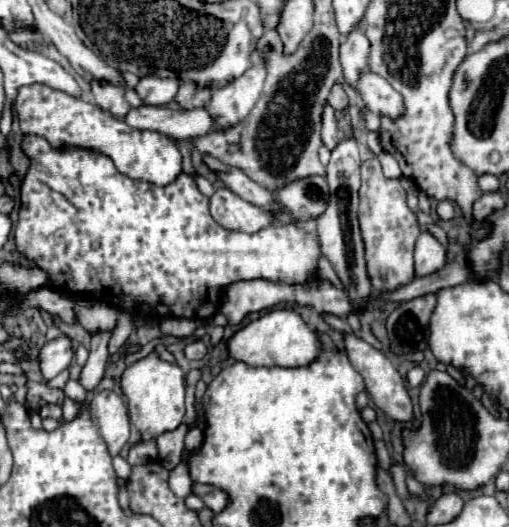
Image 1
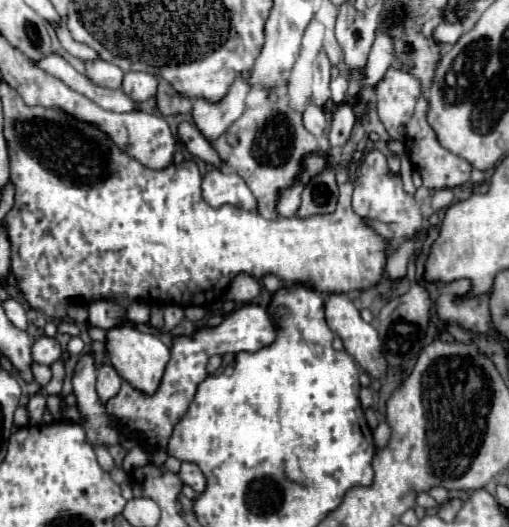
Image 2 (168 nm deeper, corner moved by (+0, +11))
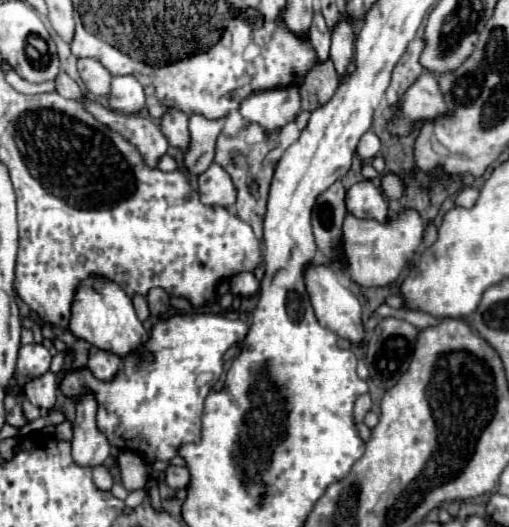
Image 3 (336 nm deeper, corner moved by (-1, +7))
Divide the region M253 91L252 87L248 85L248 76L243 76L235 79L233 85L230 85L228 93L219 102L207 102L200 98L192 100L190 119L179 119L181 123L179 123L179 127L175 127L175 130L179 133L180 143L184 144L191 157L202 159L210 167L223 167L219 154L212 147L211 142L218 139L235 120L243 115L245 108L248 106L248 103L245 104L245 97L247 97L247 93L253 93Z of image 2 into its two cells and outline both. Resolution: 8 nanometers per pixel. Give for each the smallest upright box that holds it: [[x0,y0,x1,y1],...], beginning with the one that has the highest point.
[[190,76,253,141],[175,118,223,167]]

